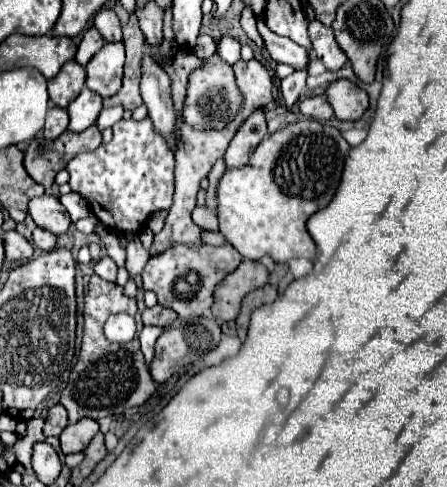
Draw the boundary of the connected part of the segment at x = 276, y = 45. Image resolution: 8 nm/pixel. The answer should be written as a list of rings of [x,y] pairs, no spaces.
[[[257,18],[257,30],[259,30],[259,34],[261,34],[263,42],[265,42],[265,48],[267,48],[269,56],[271,56],[275,62],[289,64],[289,66],[293,66],[295,70],[307,66],[307,52],[305,52],[299,44],[295,44],[293,40],[273,34],[273,32],[267,28],[267,24],[265,24],[263,18]]]

